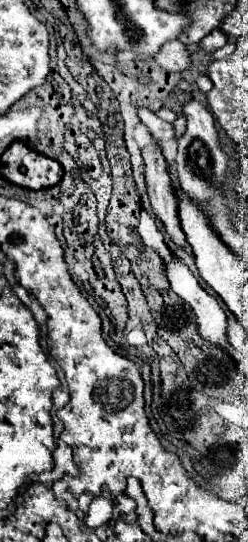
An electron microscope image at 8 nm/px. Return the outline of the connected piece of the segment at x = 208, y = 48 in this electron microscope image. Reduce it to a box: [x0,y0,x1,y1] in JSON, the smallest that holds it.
[200,30,228,54]

